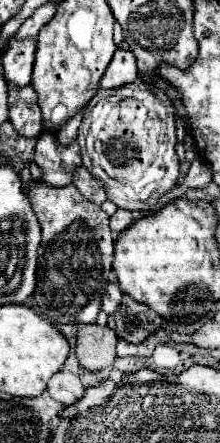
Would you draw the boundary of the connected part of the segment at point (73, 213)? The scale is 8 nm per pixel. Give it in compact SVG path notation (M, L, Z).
M31 181L31 187L25 189L25 193L43 229L37 289L31 299L35 313L49 319L53 325L95 323L95 317L101 311L99 303L105 285L111 281L113 237L109 215L99 205L87 201L73 185L57 189Z

